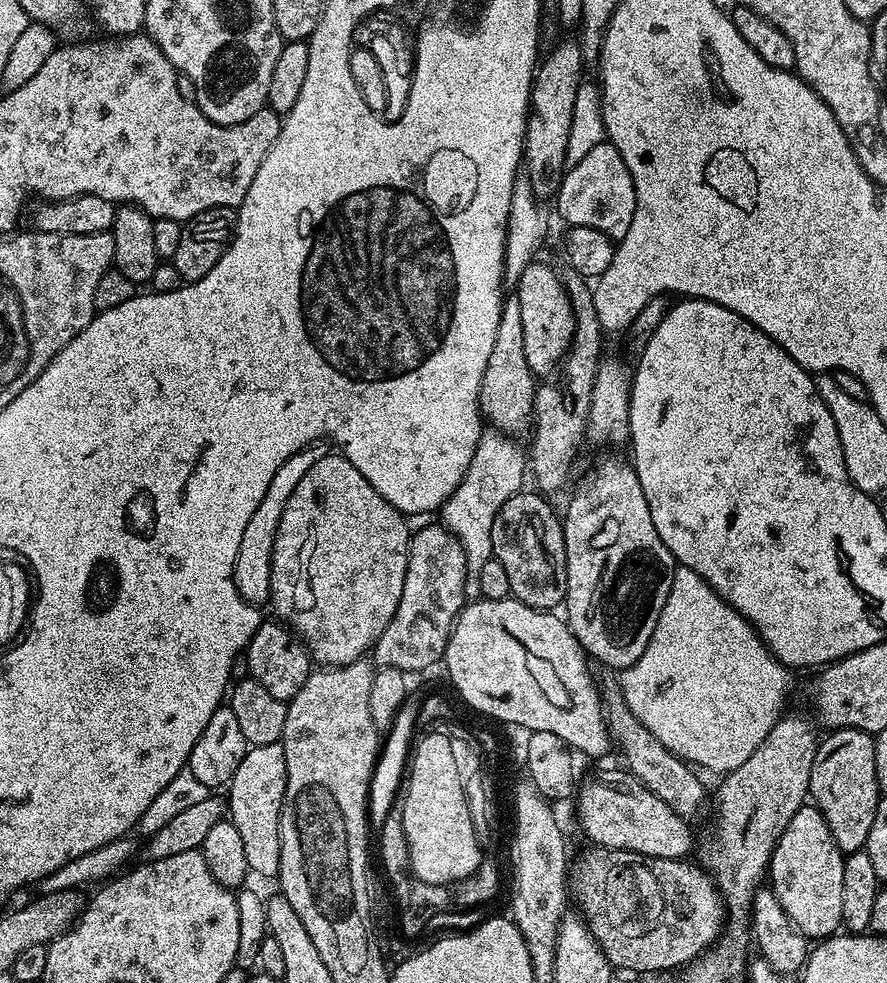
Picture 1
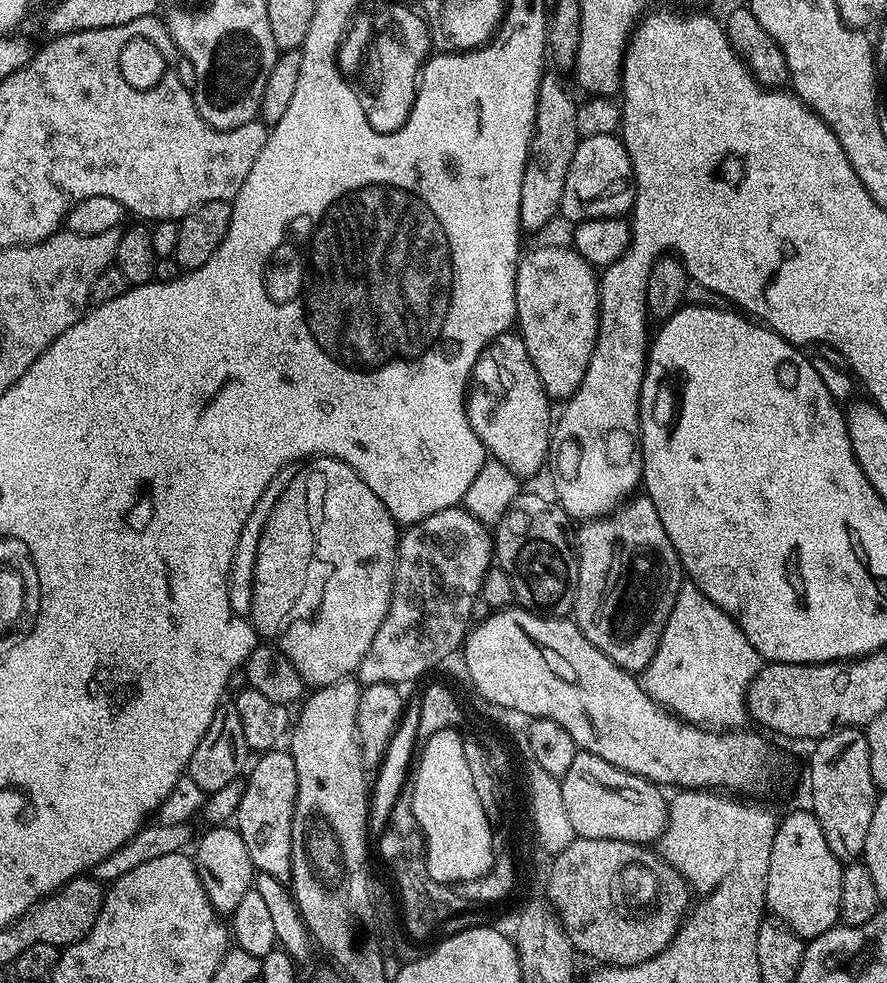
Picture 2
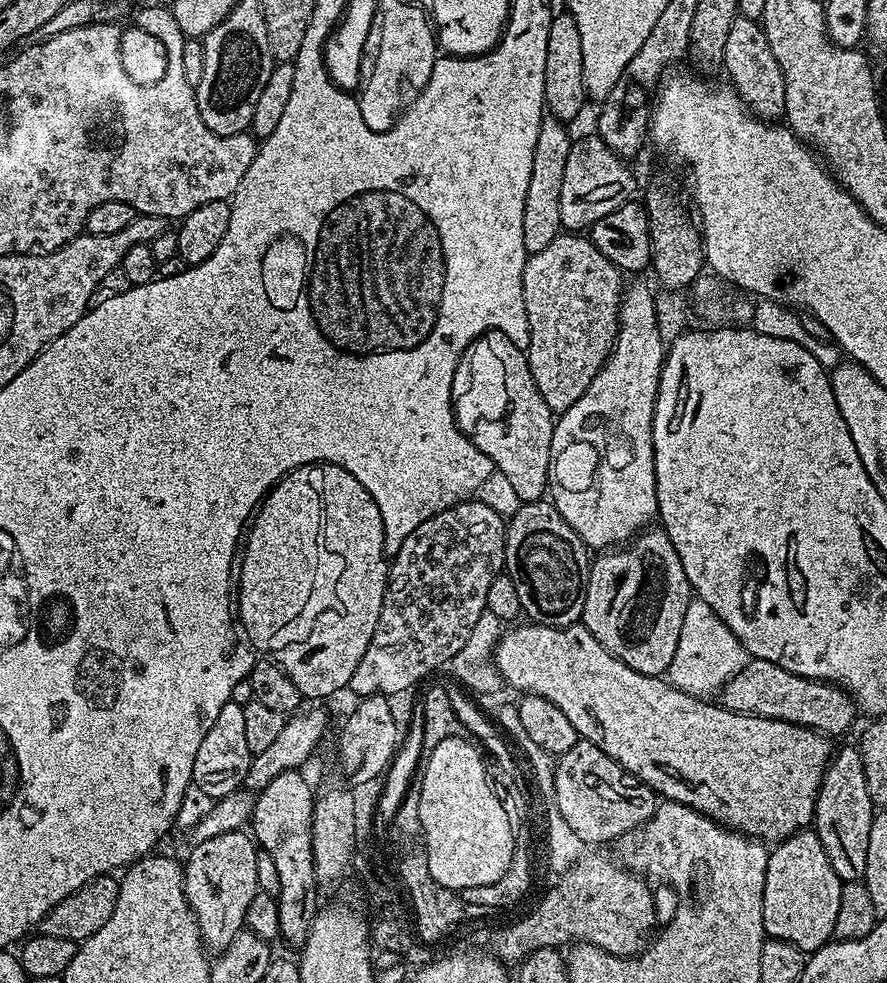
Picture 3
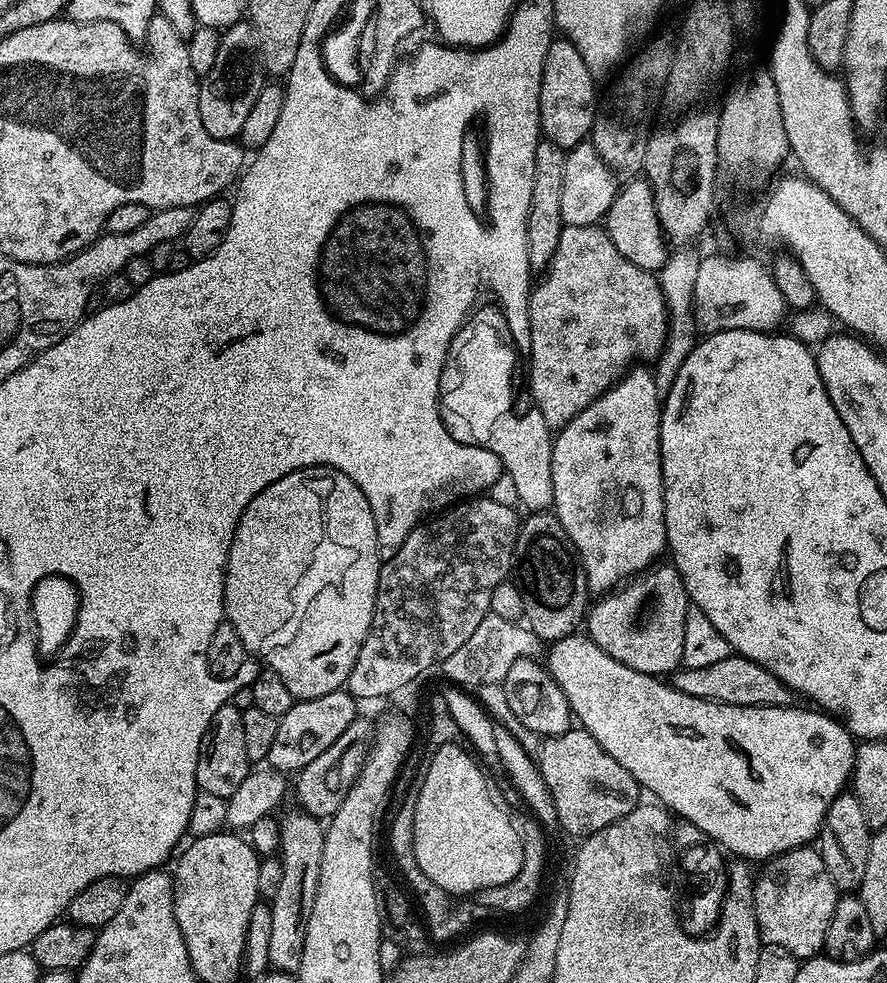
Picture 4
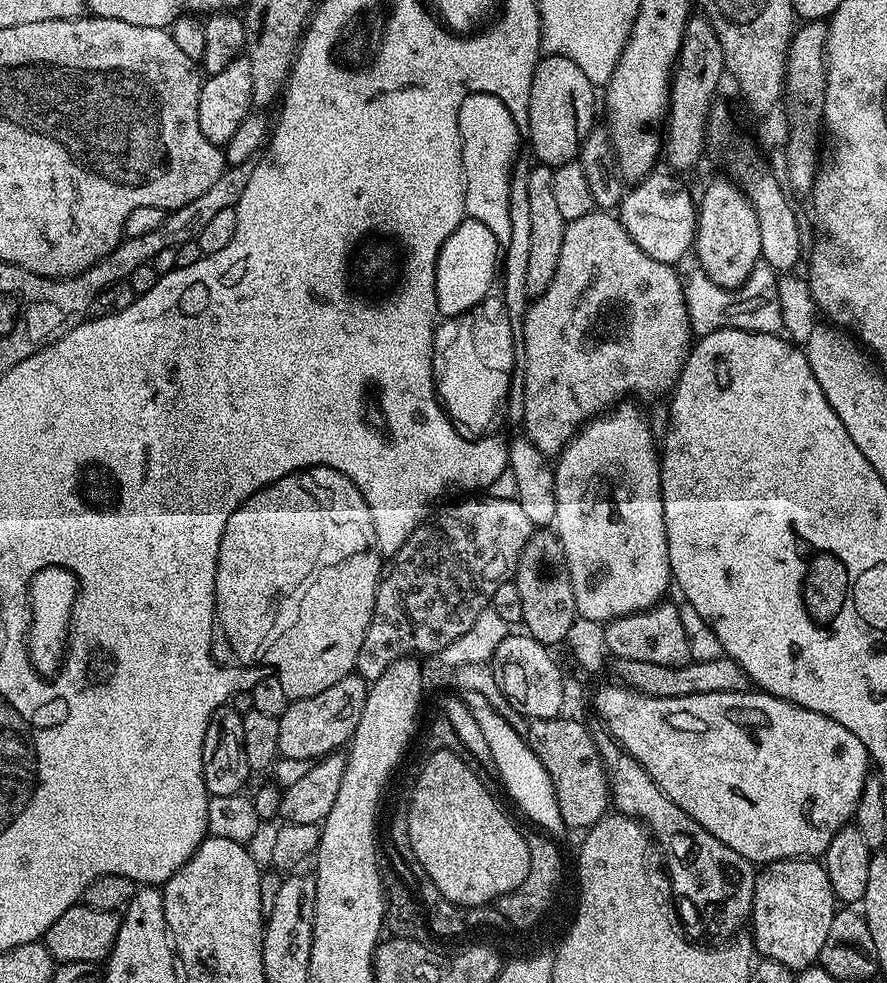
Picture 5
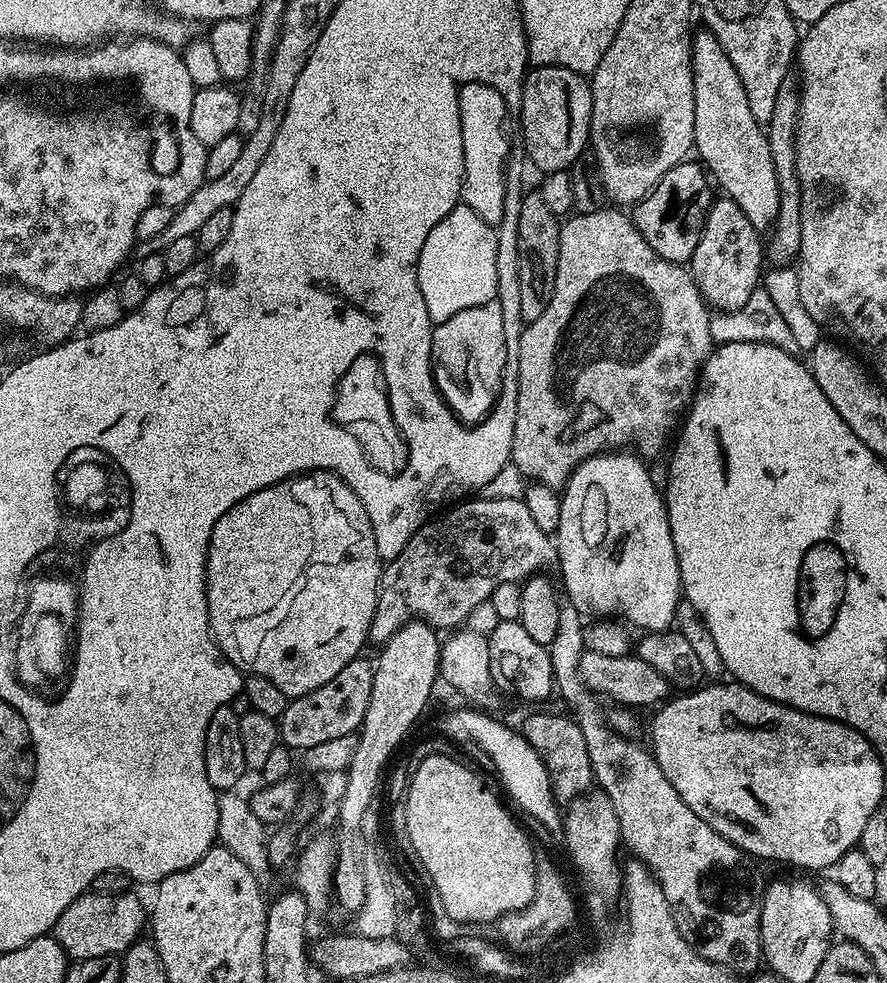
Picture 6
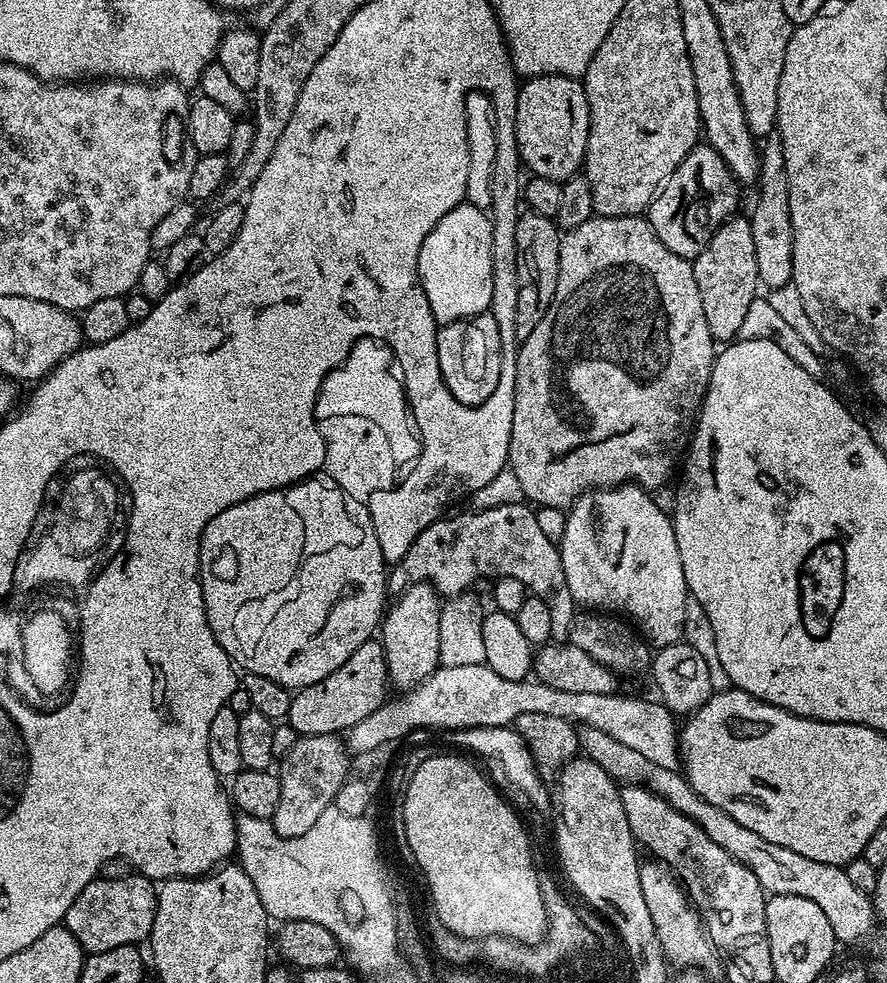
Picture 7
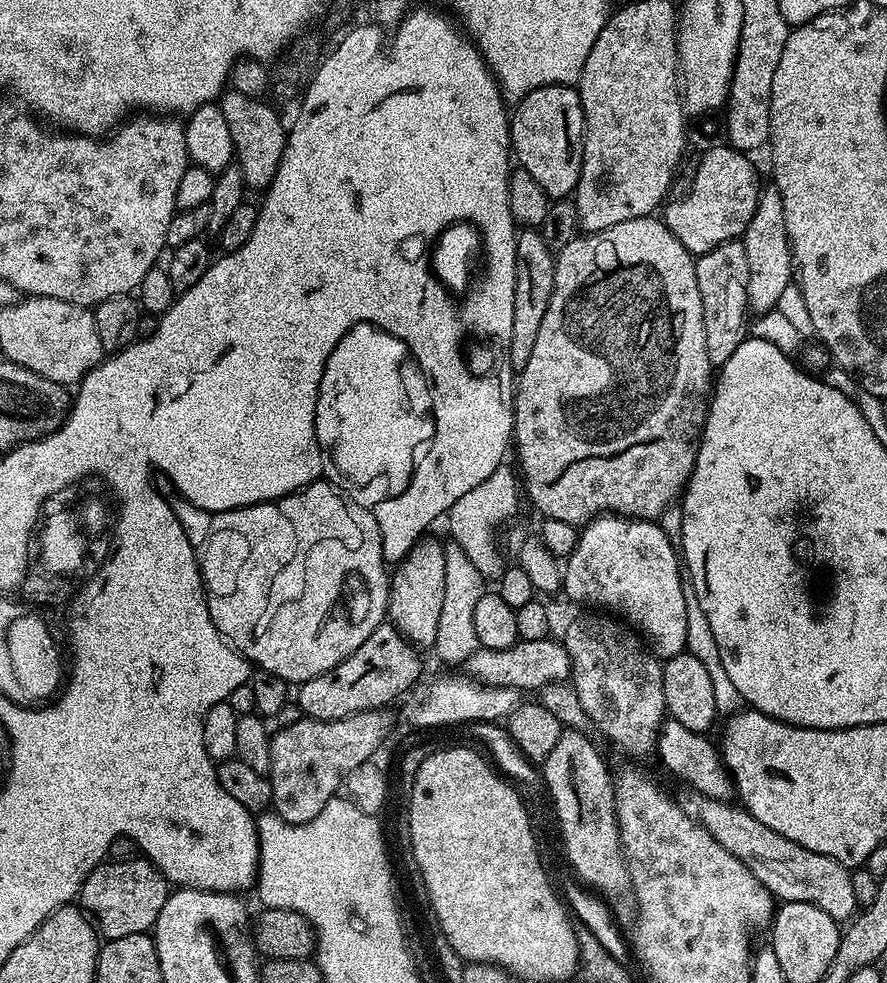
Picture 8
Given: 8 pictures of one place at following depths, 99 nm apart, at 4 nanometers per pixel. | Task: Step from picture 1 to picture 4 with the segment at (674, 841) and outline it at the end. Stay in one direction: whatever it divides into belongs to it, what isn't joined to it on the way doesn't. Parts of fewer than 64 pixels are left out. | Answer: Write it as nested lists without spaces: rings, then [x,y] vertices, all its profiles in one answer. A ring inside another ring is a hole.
[[[579,726],[569,728],[566,734],[549,736],[541,739],[538,751],[538,763],[542,778],[546,778],[546,790],[550,790],[550,798],[554,798],[554,810],[556,811],[556,824],[564,827],[575,838],[583,838],[618,822],[636,805],[641,803],[642,789],[640,784],[632,777],[598,742],[589,732],[585,732]]]

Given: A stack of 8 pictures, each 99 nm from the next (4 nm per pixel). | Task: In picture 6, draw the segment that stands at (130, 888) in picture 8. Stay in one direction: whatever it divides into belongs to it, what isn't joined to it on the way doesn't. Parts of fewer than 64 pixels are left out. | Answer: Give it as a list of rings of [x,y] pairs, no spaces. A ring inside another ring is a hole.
[[[89,890],[62,910],[62,918],[58,918],[51,935],[56,937],[69,961],[120,956],[141,939],[140,931],[146,928],[146,908],[130,895]]]

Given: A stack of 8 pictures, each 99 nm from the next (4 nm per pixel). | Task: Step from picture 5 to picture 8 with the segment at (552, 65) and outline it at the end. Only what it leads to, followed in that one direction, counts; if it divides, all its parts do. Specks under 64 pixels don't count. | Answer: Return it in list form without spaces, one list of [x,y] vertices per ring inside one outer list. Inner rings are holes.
[[[566,84],[542,86],[515,105],[510,116],[510,148],[519,167],[530,170],[534,182],[550,198],[568,198],[575,193],[584,161],[584,112],[575,87]]]

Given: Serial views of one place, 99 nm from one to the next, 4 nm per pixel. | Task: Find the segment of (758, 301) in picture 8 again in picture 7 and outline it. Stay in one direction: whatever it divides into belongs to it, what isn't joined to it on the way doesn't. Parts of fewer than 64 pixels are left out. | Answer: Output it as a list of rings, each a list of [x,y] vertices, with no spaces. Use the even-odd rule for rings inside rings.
[[[779,135],[763,141],[760,153],[760,175],[756,205],[750,211],[754,230],[754,255],[758,262],[758,278],[763,287],[773,290],[791,284],[794,270],[794,230],[790,226],[790,186],[786,182],[786,158]]]

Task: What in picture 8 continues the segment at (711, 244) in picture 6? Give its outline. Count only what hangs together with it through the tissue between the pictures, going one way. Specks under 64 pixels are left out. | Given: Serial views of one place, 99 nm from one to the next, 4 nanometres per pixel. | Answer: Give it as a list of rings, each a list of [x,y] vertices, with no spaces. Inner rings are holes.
[[[731,240],[696,260],[696,277],[698,278],[698,294],[702,294],[704,307],[704,325],[706,326],[706,354],[710,354],[713,366],[719,366],[742,346],[750,332],[750,309],[748,306],[748,263],[746,250],[740,240]]]

